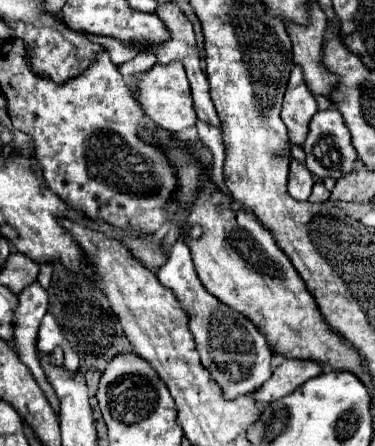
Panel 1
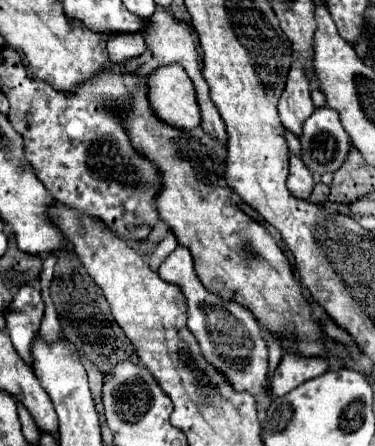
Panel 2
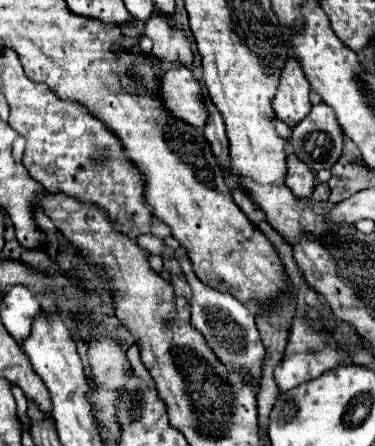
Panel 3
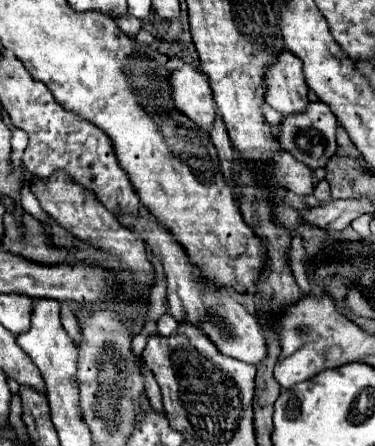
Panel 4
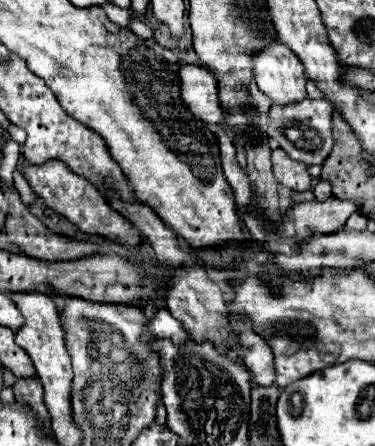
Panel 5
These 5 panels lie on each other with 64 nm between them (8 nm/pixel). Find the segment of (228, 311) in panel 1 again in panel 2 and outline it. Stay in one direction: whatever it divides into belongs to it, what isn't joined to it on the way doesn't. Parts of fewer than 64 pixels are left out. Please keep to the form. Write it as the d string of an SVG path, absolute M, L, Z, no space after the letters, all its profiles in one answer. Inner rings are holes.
M180 244L160 264L158 276L168 284L176 284L186 296L188 328L196 336L206 362L214 366L232 386L238 386L236 392L264 392L268 376L268 346L256 318L248 314L246 308L234 302L224 302L220 296L208 292L194 272L190 250Z

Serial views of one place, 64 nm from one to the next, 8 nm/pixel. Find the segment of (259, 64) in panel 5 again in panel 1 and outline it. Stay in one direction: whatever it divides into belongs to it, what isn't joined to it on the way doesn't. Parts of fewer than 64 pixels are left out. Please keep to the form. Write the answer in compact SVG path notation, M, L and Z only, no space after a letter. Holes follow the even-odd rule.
M294 66L290 80L288 80L284 104L282 104L282 120L288 126L290 144L296 144L296 146L304 144L310 120L316 112L318 112L316 100L308 92L308 86L304 84L300 68Z

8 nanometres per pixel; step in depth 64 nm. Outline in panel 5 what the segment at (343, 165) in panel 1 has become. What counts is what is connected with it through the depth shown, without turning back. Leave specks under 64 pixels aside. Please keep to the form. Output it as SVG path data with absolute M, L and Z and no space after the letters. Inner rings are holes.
M302 100L290 106L272 106L268 116L268 130L266 136L272 138L288 156L308 166L322 164L328 154L332 152L332 112L334 106L328 100Z

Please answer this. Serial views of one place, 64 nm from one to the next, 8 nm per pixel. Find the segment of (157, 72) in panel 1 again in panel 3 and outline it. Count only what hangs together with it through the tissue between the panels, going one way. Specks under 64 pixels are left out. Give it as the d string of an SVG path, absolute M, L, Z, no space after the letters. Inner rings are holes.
M178 66L160 74L160 98L176 120L182 120L194 128L202 128L206 124L200 84L188 68Z

